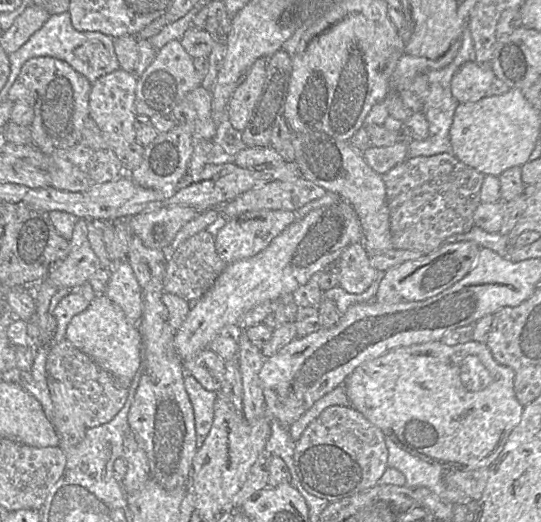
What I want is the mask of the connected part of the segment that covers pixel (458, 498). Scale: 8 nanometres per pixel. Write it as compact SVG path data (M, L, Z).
M385 436L385 444L388 450L388 467L400 471L409 488L427 488L440 498L455 504L467 505L473 500L460 490L447 488L443 481L445 470L441 466L426 462L401 449L388 436Z

